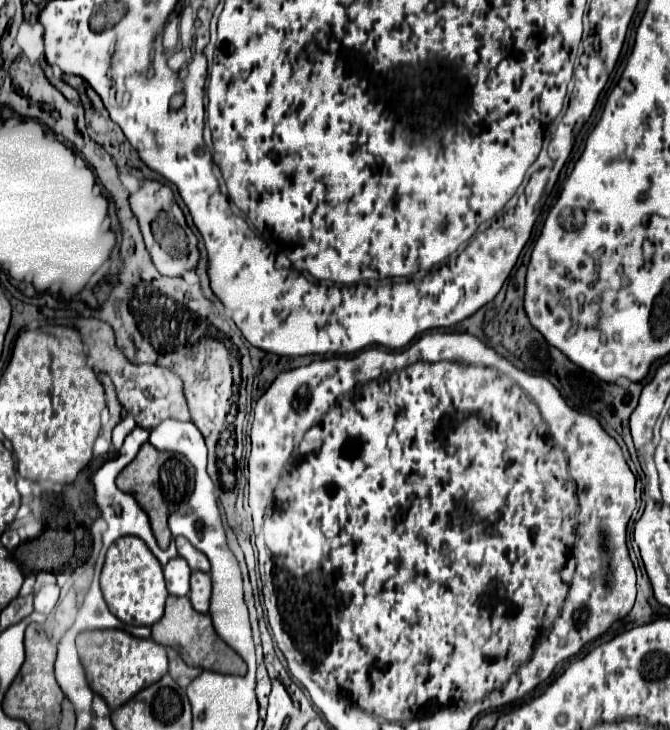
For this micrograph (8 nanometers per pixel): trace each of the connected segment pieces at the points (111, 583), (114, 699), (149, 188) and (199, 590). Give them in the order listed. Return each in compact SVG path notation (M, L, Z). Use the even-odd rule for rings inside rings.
M123 536L107 550L101 570L101 592L111 614L125 624L151 626L163 616L167 600L163 570L159 560L149 552L149 548L145 548L143 540L137 540L135 536Z
M91 630L77 636L77 650L87 674L87 682L95 694L99 694L111 710L131 700L141 688L157 682L167 672L165 646L151 638L139 640L123 630Z
M145 180L141 184L141 190L137 194L133 194L129 200L131 200L133 214L139 218L139 226L141 226L147 250L149 250L157 270L163 276L171 276L171 278L181 278L185 272L195 270L201 260L201 252L197 248L199 240L193 234L193 230L187 226L185 214L177 206L173 190L155 180Z
M193 572L191 574L189 600L197 612L209 610L209 600L211 600L211 578L209 578L209 574L205 574L205 572Z

